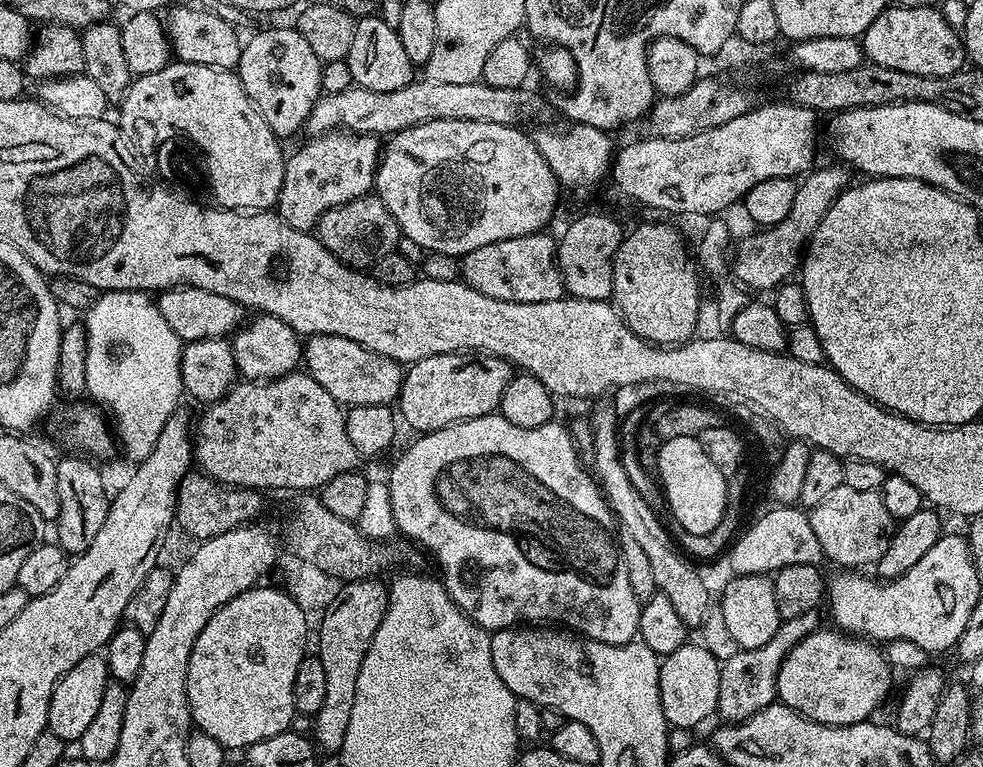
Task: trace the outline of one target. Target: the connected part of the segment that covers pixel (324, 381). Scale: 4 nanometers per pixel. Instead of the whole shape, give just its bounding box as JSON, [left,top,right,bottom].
[302,334,405,406]

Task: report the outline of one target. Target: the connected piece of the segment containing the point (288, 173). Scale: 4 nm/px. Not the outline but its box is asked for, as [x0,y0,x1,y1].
[278,130,382,232]

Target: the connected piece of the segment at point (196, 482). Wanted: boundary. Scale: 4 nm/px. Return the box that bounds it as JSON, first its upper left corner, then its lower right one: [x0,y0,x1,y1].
[175,471,264,542]

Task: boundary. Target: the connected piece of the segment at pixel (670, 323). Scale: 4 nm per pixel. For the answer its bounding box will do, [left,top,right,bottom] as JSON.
[612,224,700,346]

